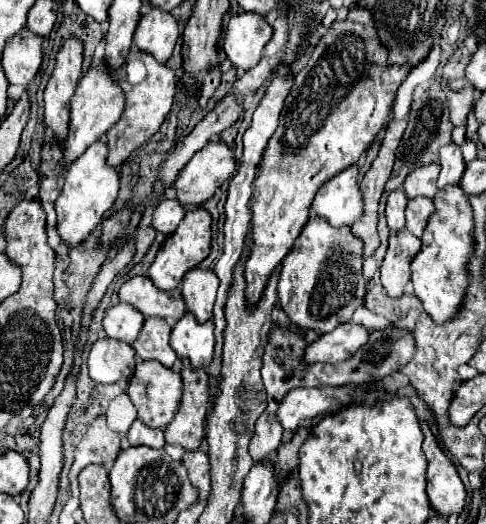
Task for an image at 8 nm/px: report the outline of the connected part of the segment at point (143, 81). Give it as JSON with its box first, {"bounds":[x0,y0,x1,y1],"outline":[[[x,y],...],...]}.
{"bounds":[107,48,177,168],"outline":[[[131,48],[125,69],[126,77],[121,80],[121,88],[125,90],[125,110],[119,122],[111,126],[111,132],[107,132],[107,144],[109,144],[107,164],[115,168],[121,166],[135,148],[139,148],[159,130],[159,126],[163,124],[165,116],[171,110],[175,88],[177,88],[175,72],[167,64],[159,64],[149,52]]]}

